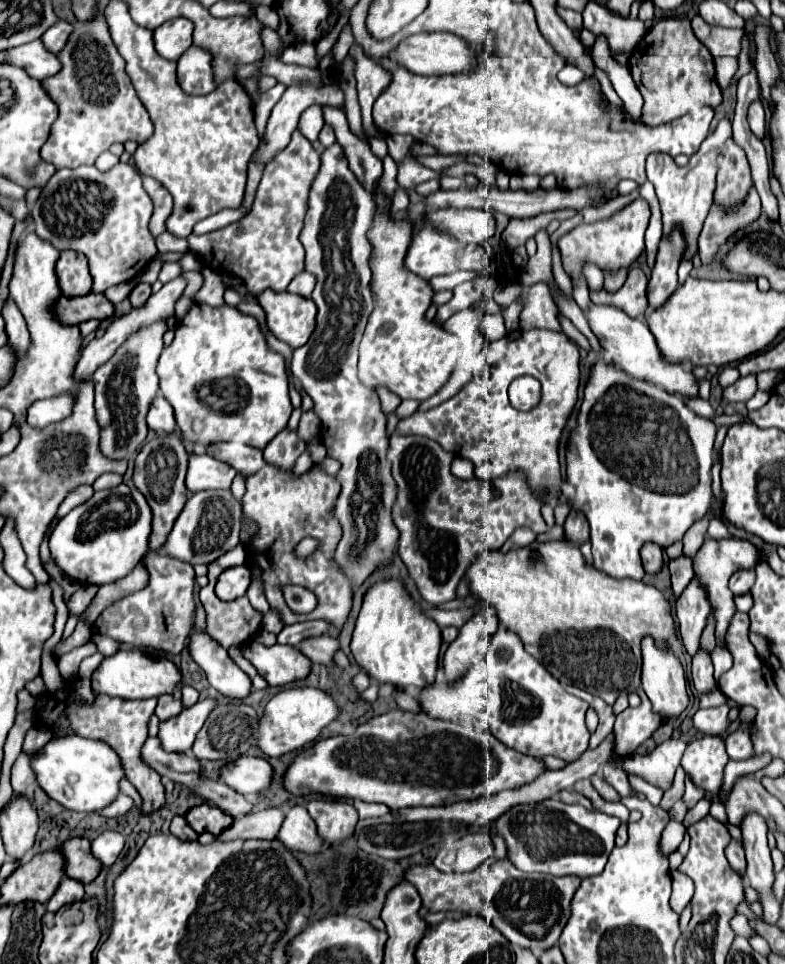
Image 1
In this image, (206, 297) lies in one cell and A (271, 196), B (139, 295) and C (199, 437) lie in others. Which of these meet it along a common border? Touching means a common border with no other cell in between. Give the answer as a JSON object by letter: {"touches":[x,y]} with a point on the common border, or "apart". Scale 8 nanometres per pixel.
{"A":{"touches":[214,269]},"B":"apart","C":{"touches":[209,305]}}

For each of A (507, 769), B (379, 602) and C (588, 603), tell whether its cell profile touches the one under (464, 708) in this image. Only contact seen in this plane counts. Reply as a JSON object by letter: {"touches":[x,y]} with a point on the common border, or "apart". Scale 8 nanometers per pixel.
{"A":{"touches":[447,720]},"B":{"touches":[428,686]},"C":{"touches":[532,656]}}

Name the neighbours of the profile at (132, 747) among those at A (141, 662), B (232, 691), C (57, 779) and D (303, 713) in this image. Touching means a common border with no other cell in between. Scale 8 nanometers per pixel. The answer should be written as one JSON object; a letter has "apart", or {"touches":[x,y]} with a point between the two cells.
{"A":{"touches":[125,699]},"B":"apart","C":{"touches":[108,745]},"D":"apart"}

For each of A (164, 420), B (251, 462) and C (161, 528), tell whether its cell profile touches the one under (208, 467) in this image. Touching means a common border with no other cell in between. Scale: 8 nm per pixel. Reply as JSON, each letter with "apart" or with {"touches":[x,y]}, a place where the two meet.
{"A":"apart","B":{"touches":[222,461]},"C":{"touches":[186,474]}}

